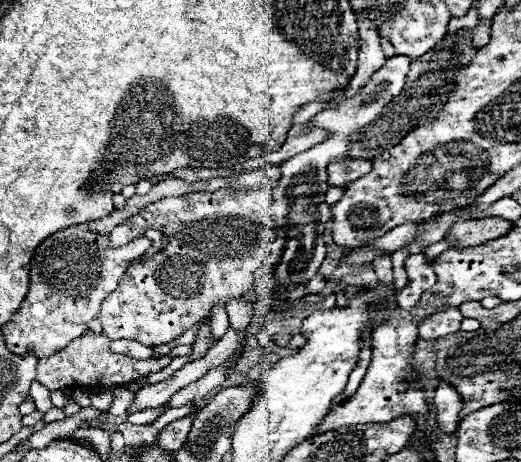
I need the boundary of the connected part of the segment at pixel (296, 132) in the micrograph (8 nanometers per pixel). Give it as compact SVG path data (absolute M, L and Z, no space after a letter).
M303 124L291 126L285 144L283 144L277 152L265 156L263 160L269 160L271 164L281 164L283 160L287 160L287 158L291 158L291 156L295 156L295 154L299 154L299 152L303 152L303 150L313 148L313 146L319 144L323 138L327 138L327 132L325 132L325 130L319 130L319 128L315 128L315 130L305 130Z

